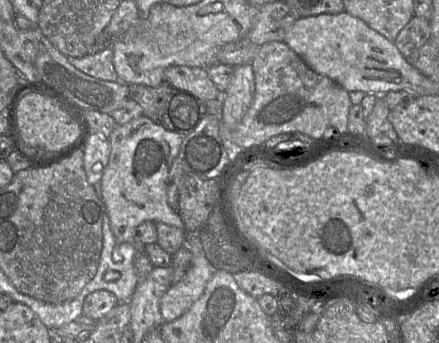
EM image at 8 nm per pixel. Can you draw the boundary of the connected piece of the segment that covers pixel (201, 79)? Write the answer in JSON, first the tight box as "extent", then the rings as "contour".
{"extent":[164,66,222,101],"contour":[[[169,66],[164,71],[164,81],[173,88],[186,91],[203,101],[220,99],[222,95],[210,79],[207,69],[201,67]]]}

